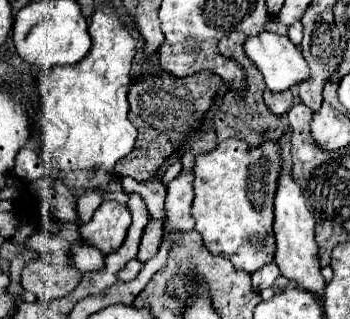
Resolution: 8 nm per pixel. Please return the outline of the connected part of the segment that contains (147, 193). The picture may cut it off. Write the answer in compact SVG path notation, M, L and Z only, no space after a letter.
M123 178L121 186L123 186L123 192L127 192L127 194L139 194L145 200L147 210L151 212L153 218L159 218L159 220L165 218L165 210L163 210L165 188L163 188L161 180L155 178L149 182L137 182L131 178Z

